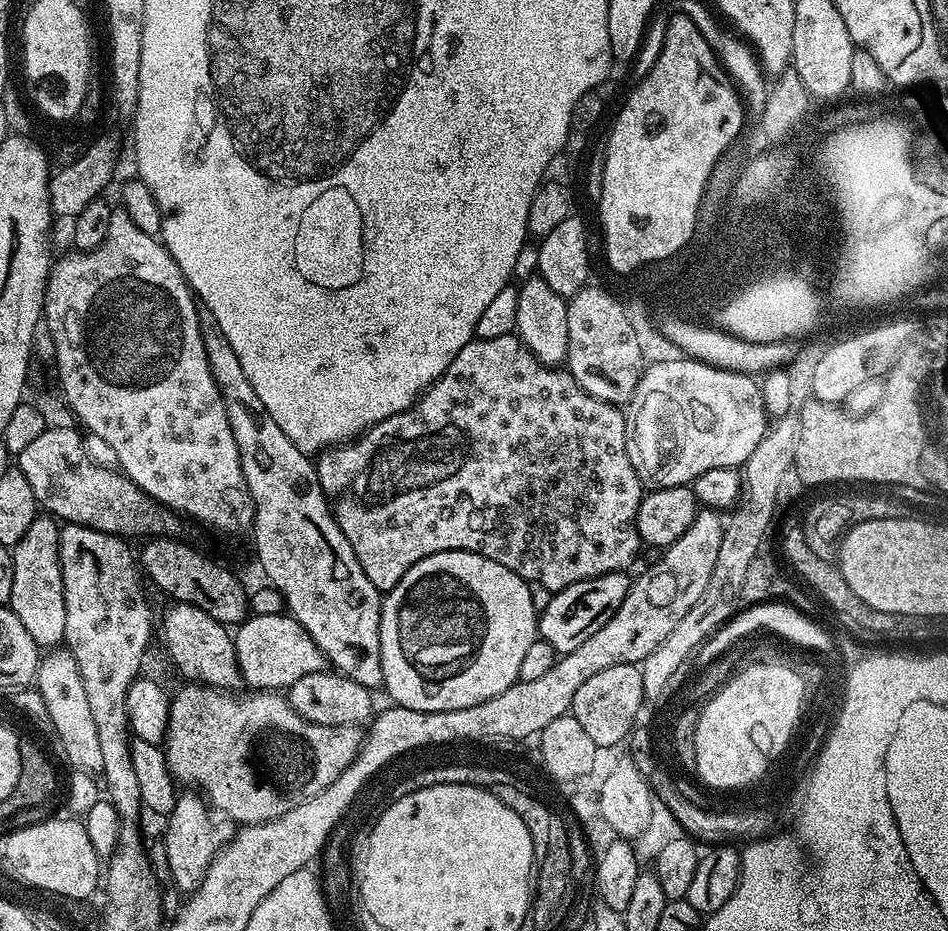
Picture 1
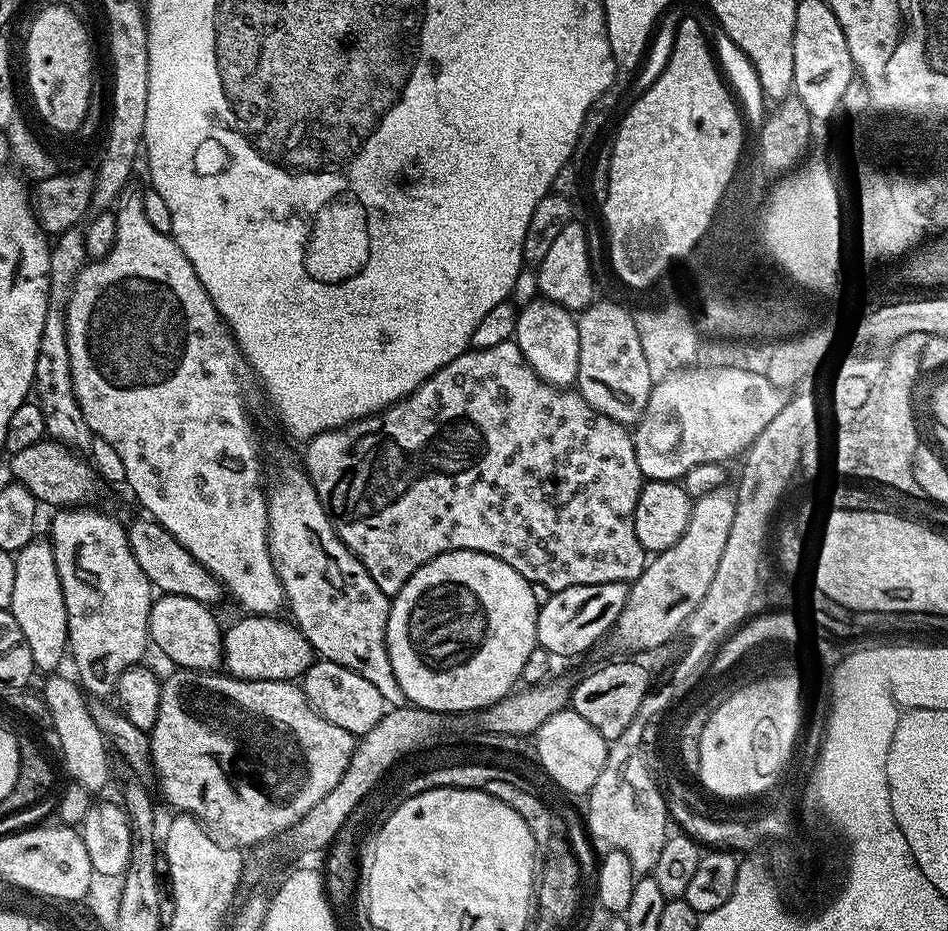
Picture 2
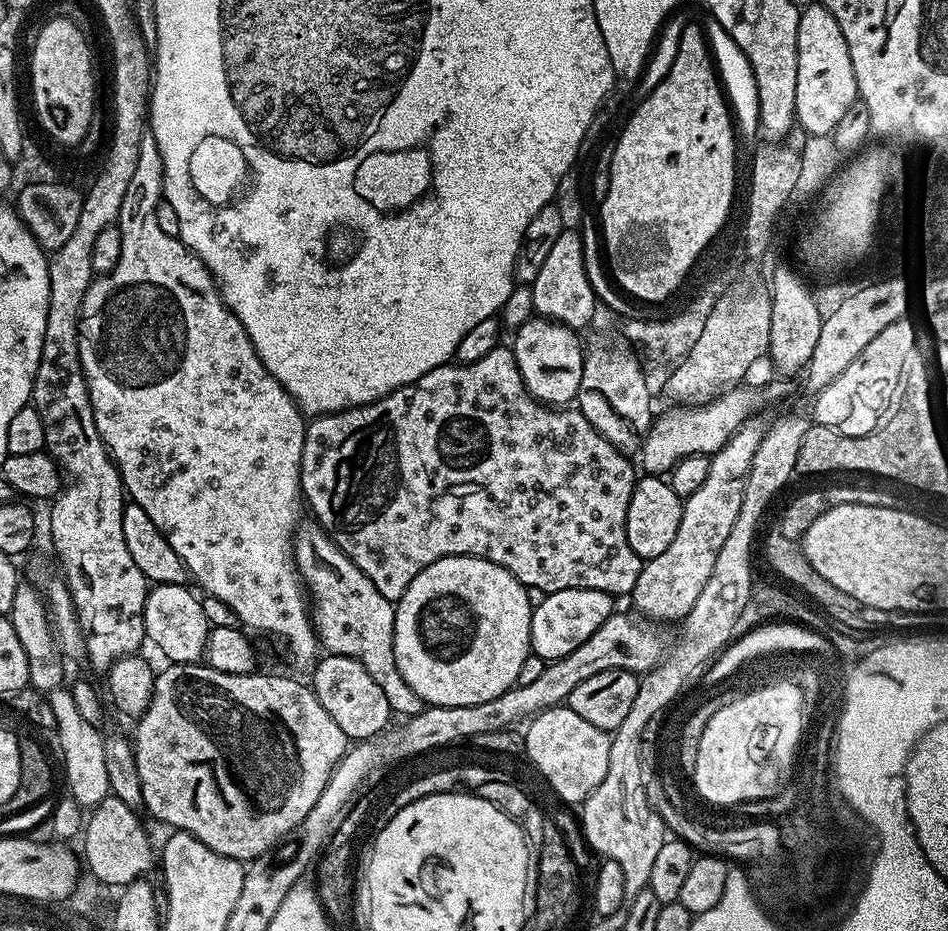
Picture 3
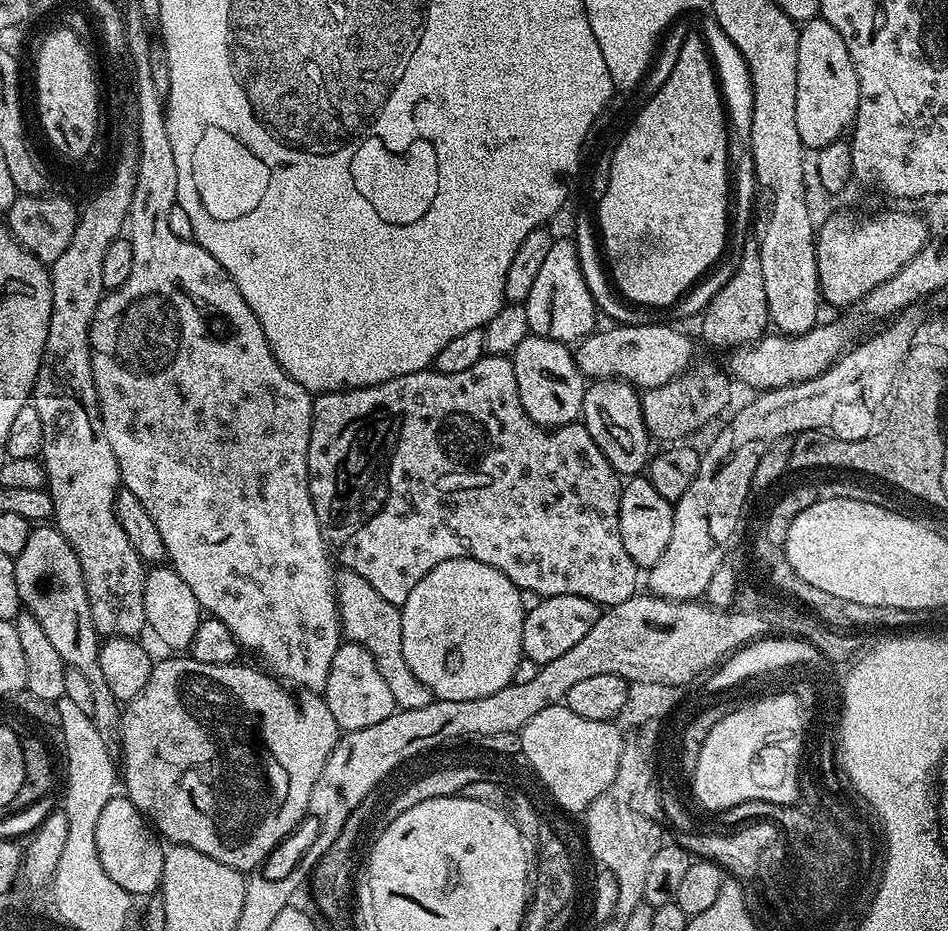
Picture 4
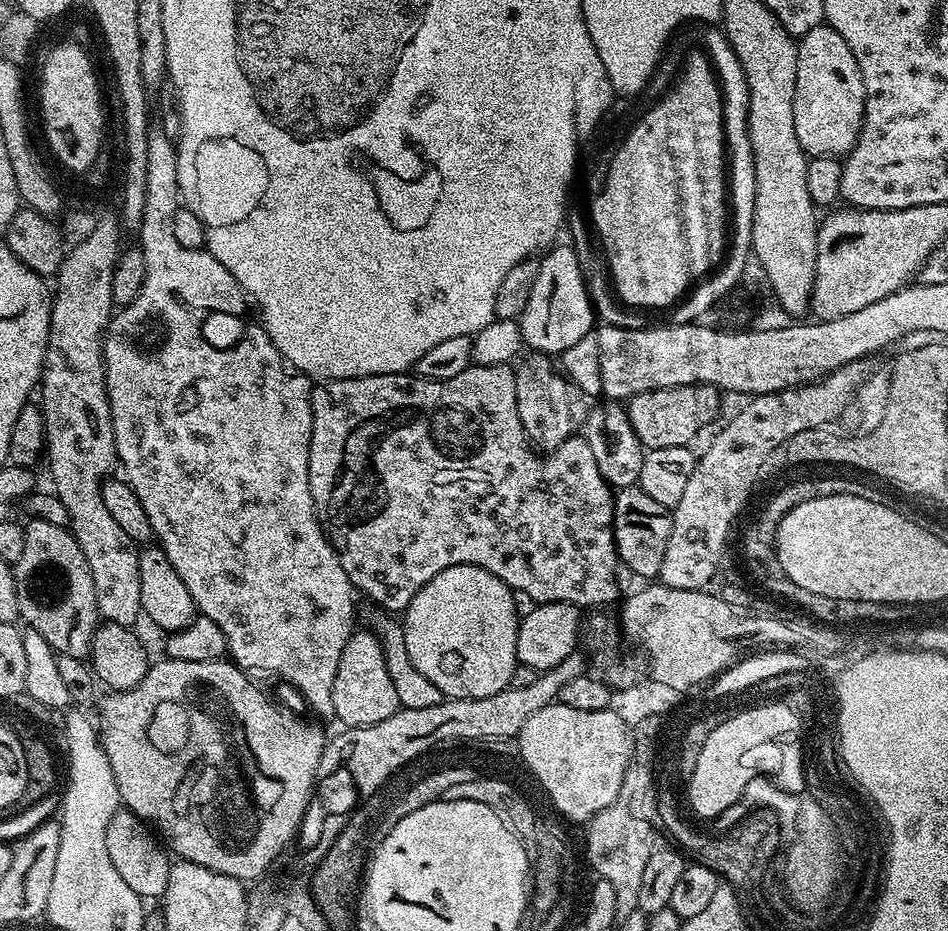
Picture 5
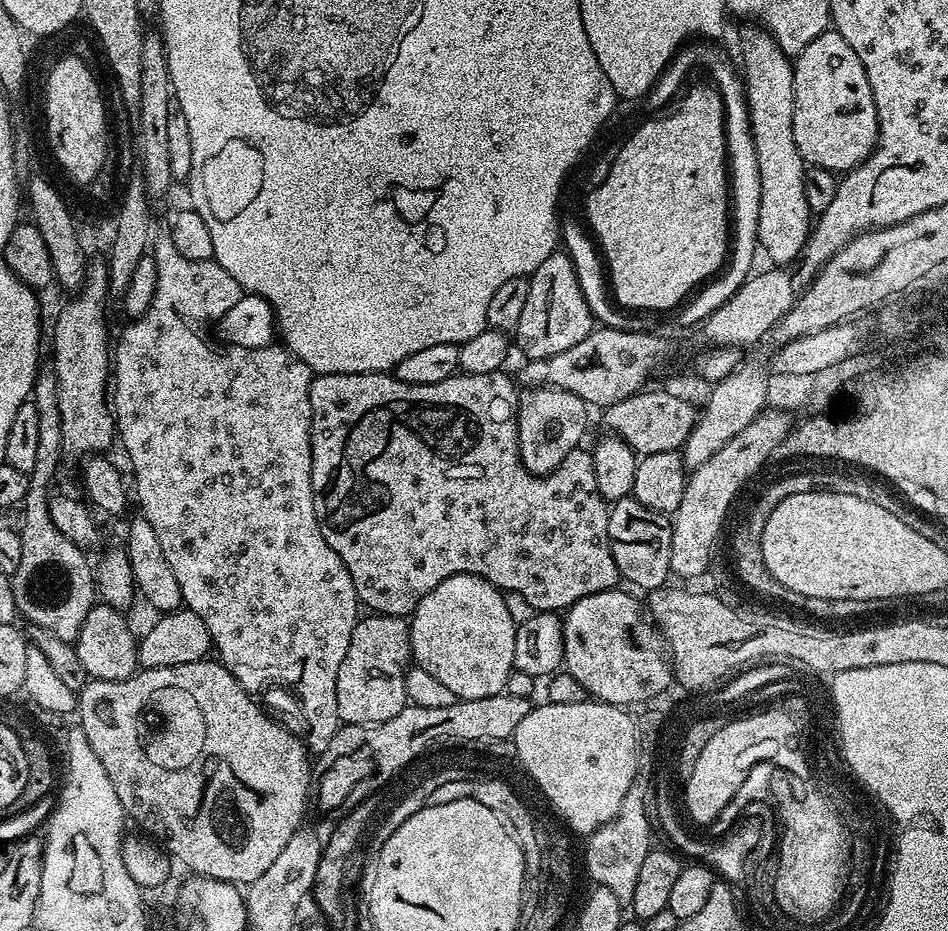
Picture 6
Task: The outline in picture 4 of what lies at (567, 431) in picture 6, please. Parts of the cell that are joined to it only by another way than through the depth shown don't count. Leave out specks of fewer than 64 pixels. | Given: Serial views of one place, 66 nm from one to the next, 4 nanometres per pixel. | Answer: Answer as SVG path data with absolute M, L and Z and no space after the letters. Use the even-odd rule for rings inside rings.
M529 334L511 355L518 382L519 401L535 424L549 430L575 423L584 409L586 378L576 364L573 351L554 339Z

